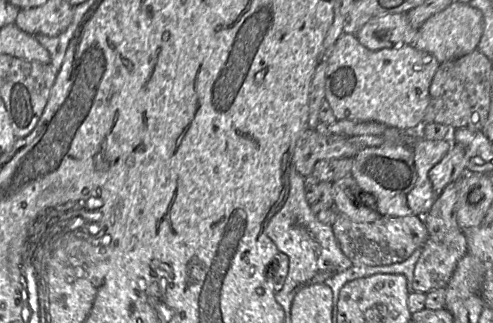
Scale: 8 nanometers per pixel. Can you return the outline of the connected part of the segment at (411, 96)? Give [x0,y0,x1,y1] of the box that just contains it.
[325,33,439,130]

